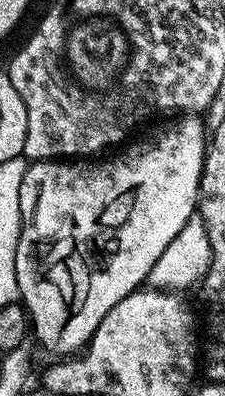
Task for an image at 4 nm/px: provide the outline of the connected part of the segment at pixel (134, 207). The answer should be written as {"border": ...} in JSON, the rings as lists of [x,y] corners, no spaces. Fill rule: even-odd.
{"border":[[[184,115],[173,121],[176,121],[173,125],[168,125],[165,129],[160,129],[157,133],[142,138],[141,141],[133,140],[131,143],[125,144],[119,151],[111,154],[113,157],[109,161],[100,161],[104,159],[57,159],[33,161],[25,168],[22,175],[22,187],[18,191],[21,226],[16,248],[16,288],[19,300],[28,315],[30,333],[35,344],[37,346],[40,344],[46,352],[53,353],[53,358],[64,359],[69,355],[79,354],[95,338],[98,323],[102,323],[102,319],[106,319],[106,315],[110,315],[110,311],[114,307],[118,307],[118,303],[122,303],[122,299],[126,299],[126,295],[135,293],[147,282],[150,271],[154,267],[154,263],[158,263],[162,251],[166,251],[166,247],[170,247],[174,235],[178,235],[178,231],[182,231],[182,227],[186,227],[186,223],[197,212],[202,163],[204,162],[204,152],[208,149],[206,125],[196,115]]]}

